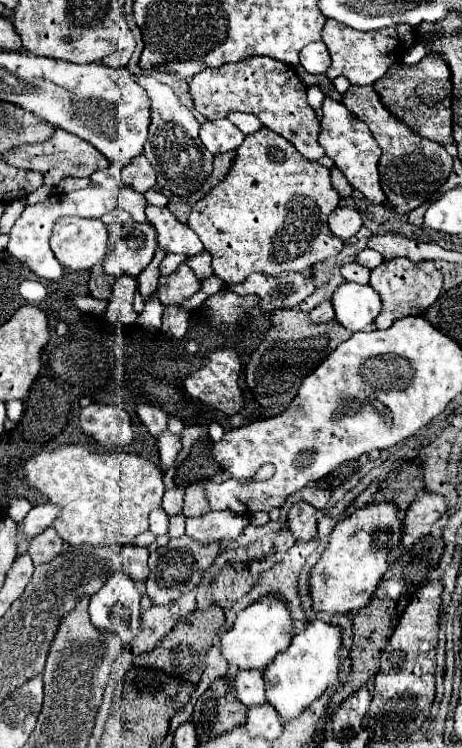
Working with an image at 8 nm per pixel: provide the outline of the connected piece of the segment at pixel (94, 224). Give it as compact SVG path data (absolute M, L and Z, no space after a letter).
M66 217L54 225L50 247L68 271L86 271L106 255L108 229L100 219Z

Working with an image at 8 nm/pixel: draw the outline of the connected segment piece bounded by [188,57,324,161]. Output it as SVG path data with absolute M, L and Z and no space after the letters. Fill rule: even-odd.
M250 57L240 63L226 63L218 69L204 69L202 73L196 73L188 83L188 93L196 111L206 119L222 119L228 111L252 113L264 123L264 127L288 139L306 159L318 161L324 155L324 149L318 145L320 121L306 101L306 85L296 75L296 69L282 61L270 57ZM262 83L274 83L280 89L276 89L276 95L270 97L270 91L268 95L266 91L262 93Z

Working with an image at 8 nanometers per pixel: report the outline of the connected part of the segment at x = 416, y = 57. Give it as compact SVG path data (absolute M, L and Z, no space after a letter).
M418 43L406 51L406 55L402 57L402 63L404 65L416 65L422 61L424 55L426 55L426 47L422 47L422 43Z

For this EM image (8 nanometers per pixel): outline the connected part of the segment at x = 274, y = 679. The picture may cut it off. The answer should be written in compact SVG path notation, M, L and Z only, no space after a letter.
M318 619L310 621L304 631L292 637L290 647L278 653L278 657L274 657L274 661L266 667L266 699L274 705L282 721L300 717L310 703L320 699L328 689L340 685L338 673L342 669L342 635L342 627L334 623L324 623Z

